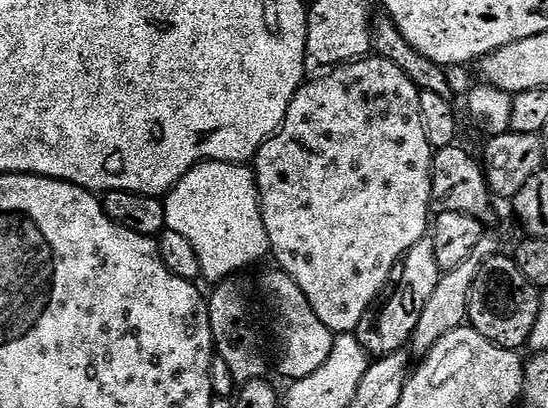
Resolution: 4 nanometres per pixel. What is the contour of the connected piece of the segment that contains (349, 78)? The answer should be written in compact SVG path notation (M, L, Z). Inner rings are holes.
M376 55L360 60L352 60L349 64L335 66L319 80L307 79L292 98L288 106L288 114L284 118L281 128L264 142L252 161L254 179L258 181L258 200L262 203L262 217L264 230L268 230L270 243L269 255L281 271L286 272L304 290L304 298L308 298L308 306L316 310L316 318L328 326L328 330L335 334L354 332L360 318L370 309L371 304L378 299L382 287L390 280L392 270L402 259L404 253L416 246L427 235L432 224L432 178L430 167L434 161L432 149L428 142L428 134L424 134L424 122L420 118L420 89L408 78L408 74L391 60L381 60Z

